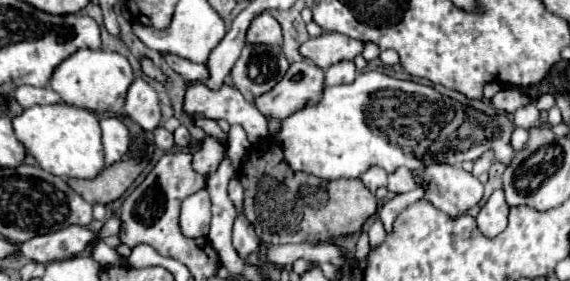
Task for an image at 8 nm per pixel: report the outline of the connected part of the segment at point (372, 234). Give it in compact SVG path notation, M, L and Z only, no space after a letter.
M375 219L373 221L373 225L369 227L369 241L371 241L371 247L377 247L377 245L381 245L383 241L385 241L385 229L383 229L383 223L381 223L381 219Z

